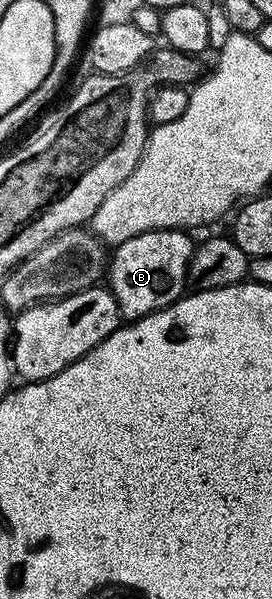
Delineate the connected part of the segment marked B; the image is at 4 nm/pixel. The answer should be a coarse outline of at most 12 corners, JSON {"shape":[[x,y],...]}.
{"shape":[[181,229],[114,246],[105,270],[124,318],[184,296],[197,248]]}

